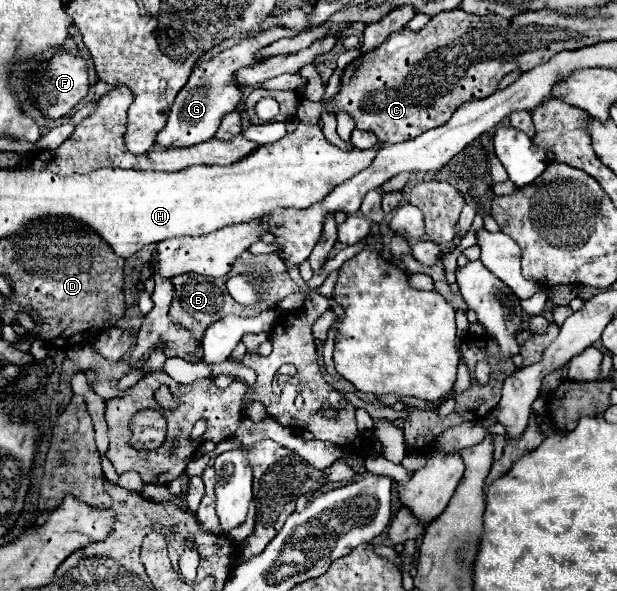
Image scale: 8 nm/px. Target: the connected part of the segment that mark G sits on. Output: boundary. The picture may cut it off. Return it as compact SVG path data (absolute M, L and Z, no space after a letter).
M274 25L266 31L260 31L254 37L246 37L240 39L238 43L234 43L230 49L224 49L222 53L218 53L216 57L212 57L206 63L198 63L188 79L188 83L180 89L180 93L176 95L176 101L170 109L168 115L168 123L166 127L158 133L156 143L164 145L164 147L190 147L202 141L208 141L216 135L220 121L226 113L234 111L238 107L238 103L242 101L242 85L236 83L236 73L244 67L252 67L252 65L260 65L264 59L256 57L256 53L268 45L272 45L278 39L284 37L296 37L300 31L290 29L290 27L282 27L282 25Z

